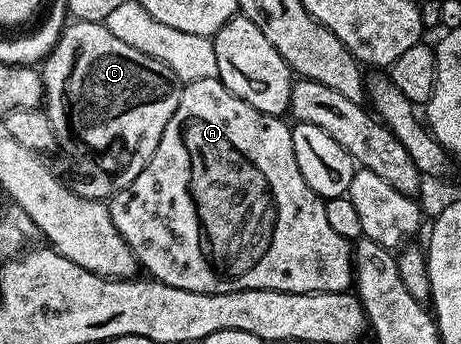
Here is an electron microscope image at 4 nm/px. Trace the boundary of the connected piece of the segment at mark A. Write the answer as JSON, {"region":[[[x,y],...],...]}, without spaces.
{"region":[[[217,77],[212,79],[196,79],[182,85],[180,103],[176,111],[172,111],[172,119],[168,119],[168,127],[164,127],[164,135],[160,135],[160,143],[156,143],[156,151],[152,151],[152,159],[132,179],[128,187],[109,198],[108,208],[112,215],[112,223],[116,231],[128,243],[132,255],[143,270],[147,269],[153,280],[164,283],[168,287],[180,287],[184,291],[200,291],[201,293],[227,293],[228,291],[244,291],[245,289],[267,289],[268,291],[284,291],[285,293],[345,293],[354,284],[354,254],[351,242],[345,241],[328,224],[324,216],[325,200],[315,195],[312,187],[304,183],[304,175],[300,175],[300,167],[296,167],[296,151],[292,151],[292,128],[285,125],[282,117],[273,117],[264,111],[256,111],[244,99],[232,95],[222,86]]]}

